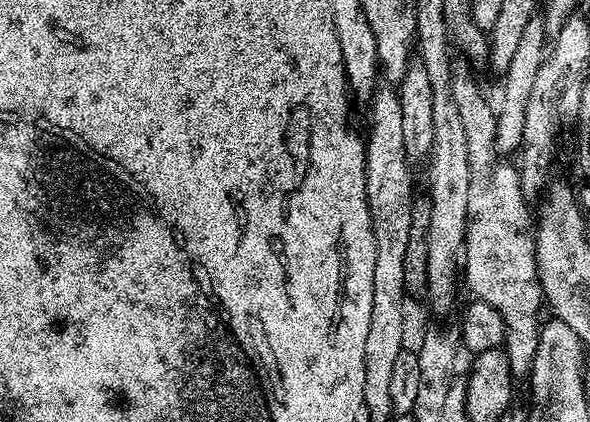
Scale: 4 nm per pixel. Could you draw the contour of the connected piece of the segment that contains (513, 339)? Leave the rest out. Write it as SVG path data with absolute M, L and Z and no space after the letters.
M465 62L456 63L452 67L451 92L455 105L459 110L461 123L465 131L468 147L467 161L472 182L469 186L469 208L466 244L463 247L462 271L467 274L467 288L474 299L489 302L497 314L505 322L505 334L501 345L509 358L511 375L515 378L530 377L531 367L535 362L537 344L539 342L539 307L544 307L543 287L539 281L539 267L535 257L535 224L533 210L527 206L528 197L523 194L523 187L519 181L519 169L516 165L496 164L499 153L495 146L496 140L496 109L486 104L477 84L472 76L470 65Z

